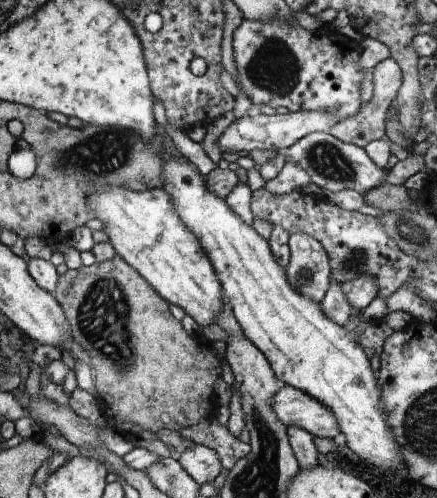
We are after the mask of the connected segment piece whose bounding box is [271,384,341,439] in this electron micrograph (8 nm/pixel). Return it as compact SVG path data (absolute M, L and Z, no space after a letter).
M283 384L273 396L275 415L285 424L304 428L313 437L334 438L341 433L334 412L310 393Z

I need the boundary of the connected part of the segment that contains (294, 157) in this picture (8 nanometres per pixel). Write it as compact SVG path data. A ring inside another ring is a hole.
M314 131L303 136L292 146L283 150L286 163L301 166L309 174L311 182L332 192L350 188L364 194L372 187L386 183L386 170L378 168L366 154L365 147L358 147L352 143L342 142L339 138L323 131Z

